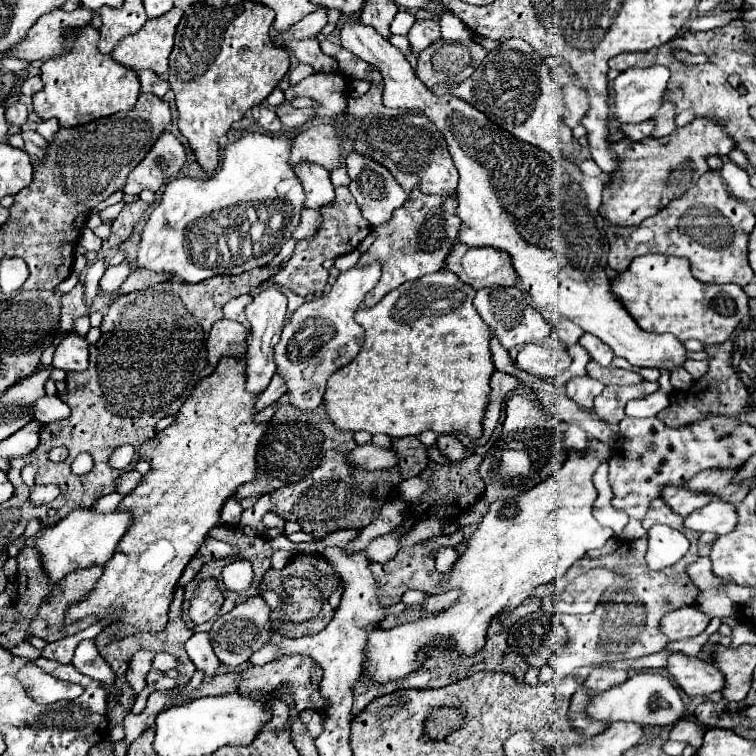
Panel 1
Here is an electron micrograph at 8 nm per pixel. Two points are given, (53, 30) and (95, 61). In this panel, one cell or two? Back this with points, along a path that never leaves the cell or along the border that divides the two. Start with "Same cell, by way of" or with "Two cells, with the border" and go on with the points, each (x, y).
Two cells, with the border (44, 61), (70, 50), (72, 41), (65, 36), (65, 32), (68, 29), (82, 28), (90, 23)

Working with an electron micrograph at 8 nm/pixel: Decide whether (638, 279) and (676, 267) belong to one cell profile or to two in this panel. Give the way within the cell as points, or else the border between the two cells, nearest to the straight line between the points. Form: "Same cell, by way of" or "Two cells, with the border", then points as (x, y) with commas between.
Same cell, by way of (657, 275)

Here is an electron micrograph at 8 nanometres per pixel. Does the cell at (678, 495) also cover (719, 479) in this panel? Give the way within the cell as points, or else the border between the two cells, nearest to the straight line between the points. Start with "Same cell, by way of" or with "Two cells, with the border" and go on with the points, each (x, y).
Two cells, with the border (685, 485), (690, 491), (710, 493), (710, 495), (715, 495), (716, 497)

